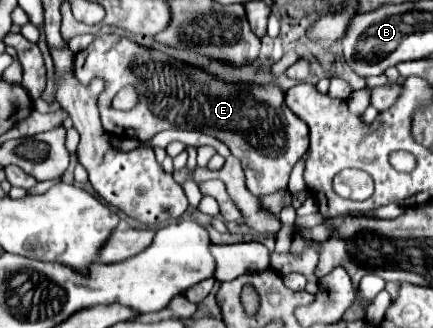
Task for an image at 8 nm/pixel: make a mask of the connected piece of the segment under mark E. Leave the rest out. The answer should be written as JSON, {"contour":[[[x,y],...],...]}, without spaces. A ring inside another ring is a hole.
{"contour":[[[116,33],[98,35],[90,47],[76,53],[74,75],[78,77],[78,81],[82,85],[88,85],[88,79],[94,79],[94,77],[100,77],[106,81],[106,89],[98,97],[98,109],[100,109],[102,127],[110,135],[114,135],[118,139],[132,137],[138,141],[148,141],[156,133],[166,131],[166,129],[208,133],[208,135],[220,139],[222,143],[226,143],[228,149],[232,151],[232,155],[240,159],[242,169],[246,173],[246,187],[256,197],[286,189],[292,167],[308,151],[308,125],[288,109],[288,105],[284,103],[284,91],[280,89],[278,83],[266,83],[266,85],[224,83],[222,79],[206,73],[204,69],[176,61],[174,57],[170,57],[170,61],[166,63],[166,61],[162,61],[160,49],[144,47],[130,37],[122,37]],[[126,85],[132,85],[134,89],[138,89],[138,105],[130,111],[118,111],[112,107],[112,99]]]}

